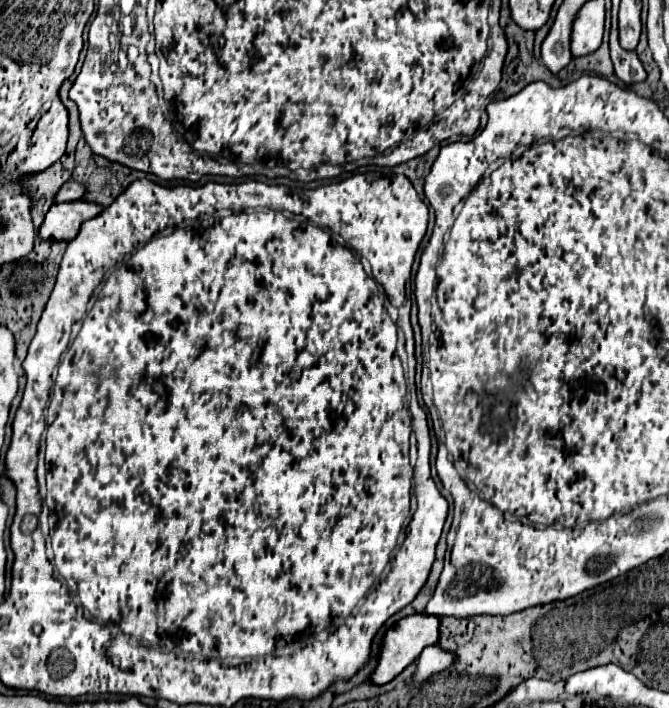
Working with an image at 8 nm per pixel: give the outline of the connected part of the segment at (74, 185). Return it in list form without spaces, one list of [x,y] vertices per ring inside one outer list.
[[[68,180],[60,186],[60,190],[54,196],[54,202],[72,202],[72,200],[80,200],[84,194],[84,186],[76,180]]]

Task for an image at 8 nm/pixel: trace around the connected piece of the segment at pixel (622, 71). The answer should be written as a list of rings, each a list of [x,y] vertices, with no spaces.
[[[612,30],[610,34],[610,56],[612,56],[612,62],[614,62],[614,70],[616,70],[616,76],[626,82],[626,84],[640,84],[648,78],[646,70],[644,70],[644,64],[640,62],[638,54],[632,50],[624,50],[620,44],[618,44],[618,38],[616,38],[616,30]]]

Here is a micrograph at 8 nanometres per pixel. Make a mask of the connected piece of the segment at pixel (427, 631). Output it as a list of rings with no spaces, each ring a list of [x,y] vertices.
[[[412,614],[412,616],[404,616],[402,620],[398,620],[384,636],[384,646],[382,646],[382,654],[378,660],[378,666],[374,670],[374,674],[370,676],[370,680],[374,684],[386,684],[390,682],[394,676],[398,676],[408,664],[412,664],[420,652],[426,646],[438,644],[440,640],[440,616],[432,616],[432,614]]]

